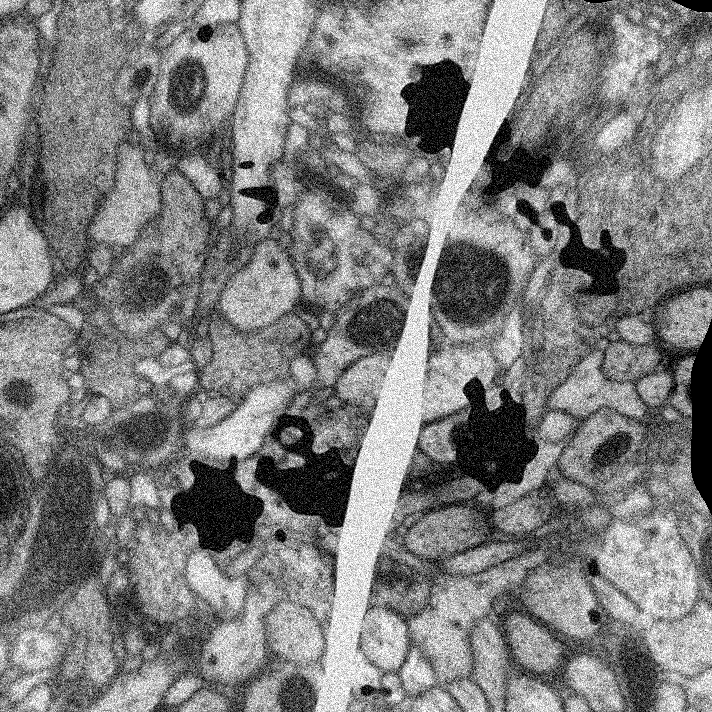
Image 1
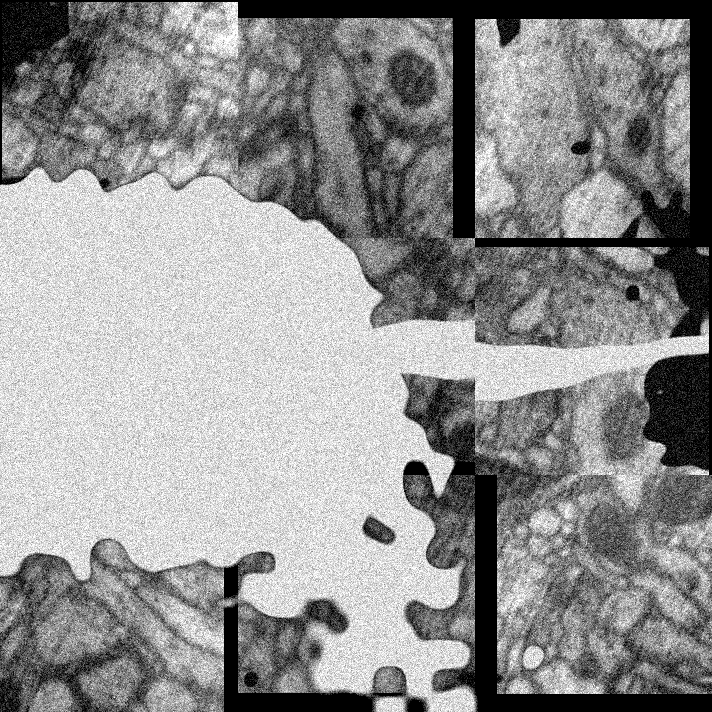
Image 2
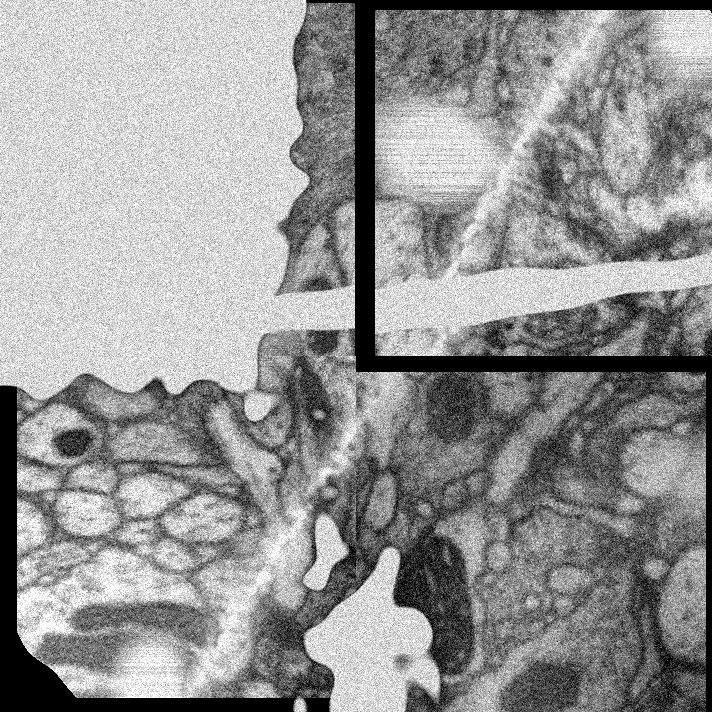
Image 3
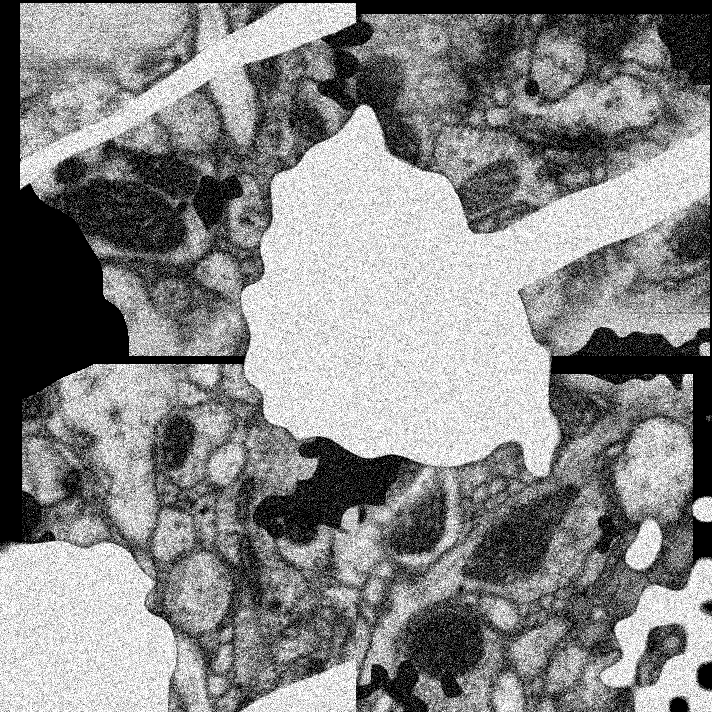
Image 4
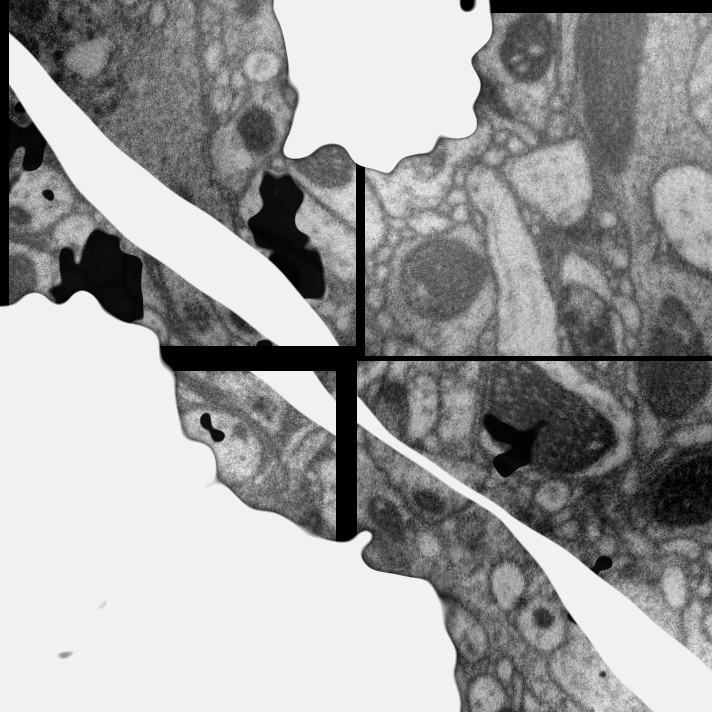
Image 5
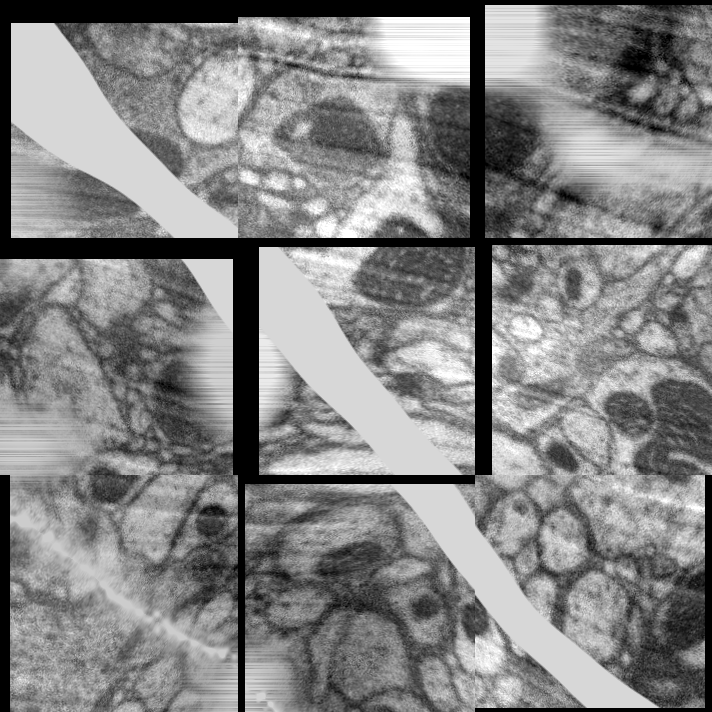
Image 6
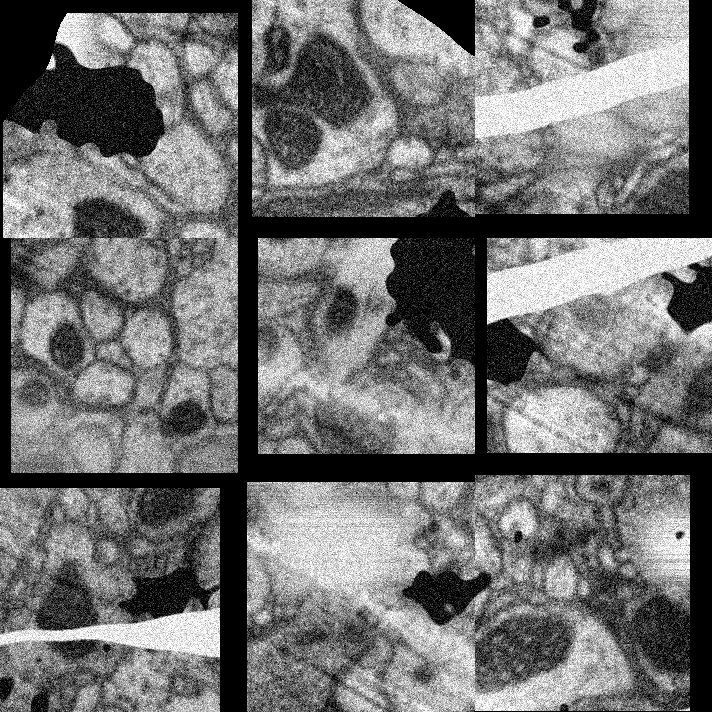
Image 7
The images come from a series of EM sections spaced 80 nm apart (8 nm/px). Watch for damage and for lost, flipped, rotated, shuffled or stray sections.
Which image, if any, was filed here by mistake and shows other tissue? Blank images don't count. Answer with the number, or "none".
none

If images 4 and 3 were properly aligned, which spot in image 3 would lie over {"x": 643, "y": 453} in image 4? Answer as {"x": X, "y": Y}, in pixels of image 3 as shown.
{"x": 681, "y": 577}

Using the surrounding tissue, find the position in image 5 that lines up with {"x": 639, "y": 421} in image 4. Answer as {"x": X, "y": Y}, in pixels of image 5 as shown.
{"x": 655, "y": 197}

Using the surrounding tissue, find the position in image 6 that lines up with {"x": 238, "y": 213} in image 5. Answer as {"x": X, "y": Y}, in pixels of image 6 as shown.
{"x": 157, "y": 560}

